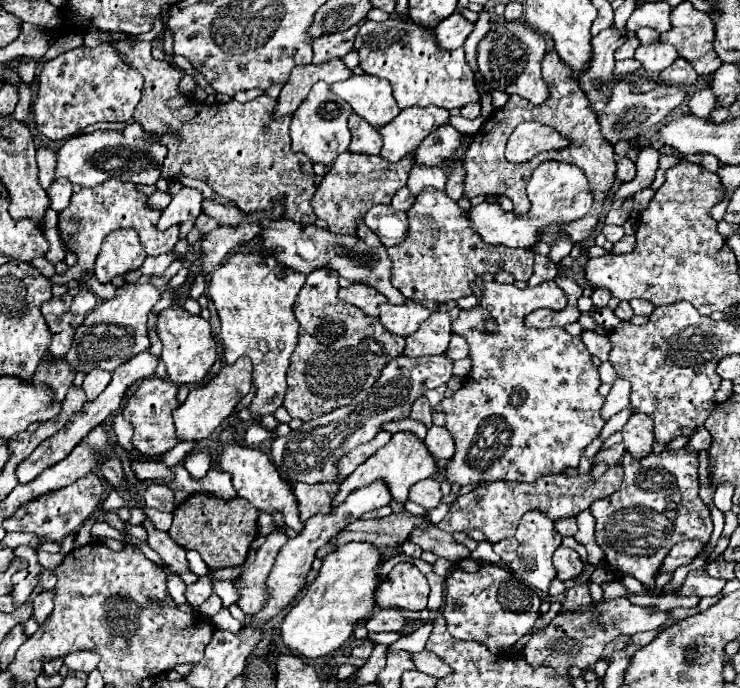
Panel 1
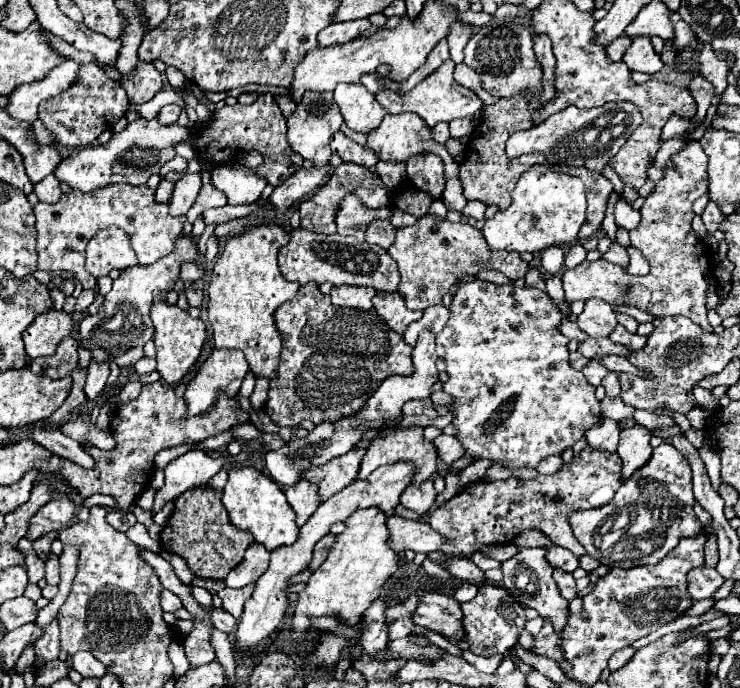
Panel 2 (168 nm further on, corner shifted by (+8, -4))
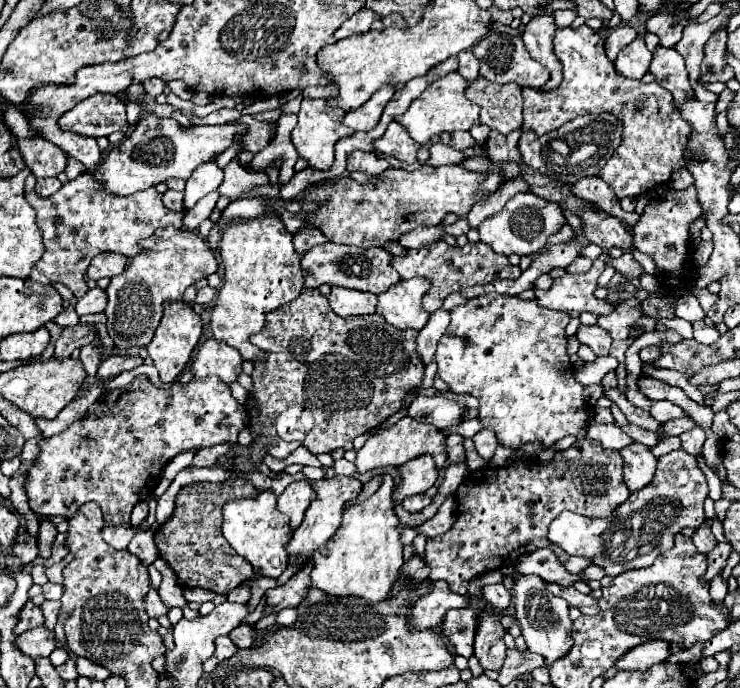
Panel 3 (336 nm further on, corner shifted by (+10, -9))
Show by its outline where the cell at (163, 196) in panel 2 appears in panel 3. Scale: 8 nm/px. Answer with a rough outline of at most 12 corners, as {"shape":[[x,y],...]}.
{"shape":[[168,190],[164,194],[164,206],[182,212],[184,192]]}

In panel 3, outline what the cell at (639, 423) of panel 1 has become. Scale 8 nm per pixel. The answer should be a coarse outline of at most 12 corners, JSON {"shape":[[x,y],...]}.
{"shape":[[644,444],[620,450],[624,484],[638,492],[656,472],[656,458]]}

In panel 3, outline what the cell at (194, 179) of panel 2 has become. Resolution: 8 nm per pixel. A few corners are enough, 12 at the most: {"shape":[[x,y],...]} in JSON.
{"shape":[[216,162],[200,164],[186,180],[186,210],[218,190],[224,172]]}

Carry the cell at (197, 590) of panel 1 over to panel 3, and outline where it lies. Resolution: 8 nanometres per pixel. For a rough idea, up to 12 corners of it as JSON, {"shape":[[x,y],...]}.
{"shape":[[156,590],[146,594],[144,606],[150,618],[168,614]]}

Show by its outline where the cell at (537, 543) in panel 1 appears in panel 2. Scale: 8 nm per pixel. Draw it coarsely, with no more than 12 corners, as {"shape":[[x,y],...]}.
{"shape":[[518,547],[502,561],[504,587],[518,603],[568,621],[544,547]]}

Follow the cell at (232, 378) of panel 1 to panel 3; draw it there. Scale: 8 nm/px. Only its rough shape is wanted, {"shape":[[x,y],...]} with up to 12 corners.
{"shape":[[208,338],[194,356],[196,378],[230,384],[242,372],[234,348]]}

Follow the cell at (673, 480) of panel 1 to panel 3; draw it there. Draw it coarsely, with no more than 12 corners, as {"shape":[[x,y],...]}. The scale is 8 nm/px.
{"shape":[[688,452],[608,518],[562,512],[554,546],[606,576],[646,568],[704,522],[706,476]]}

